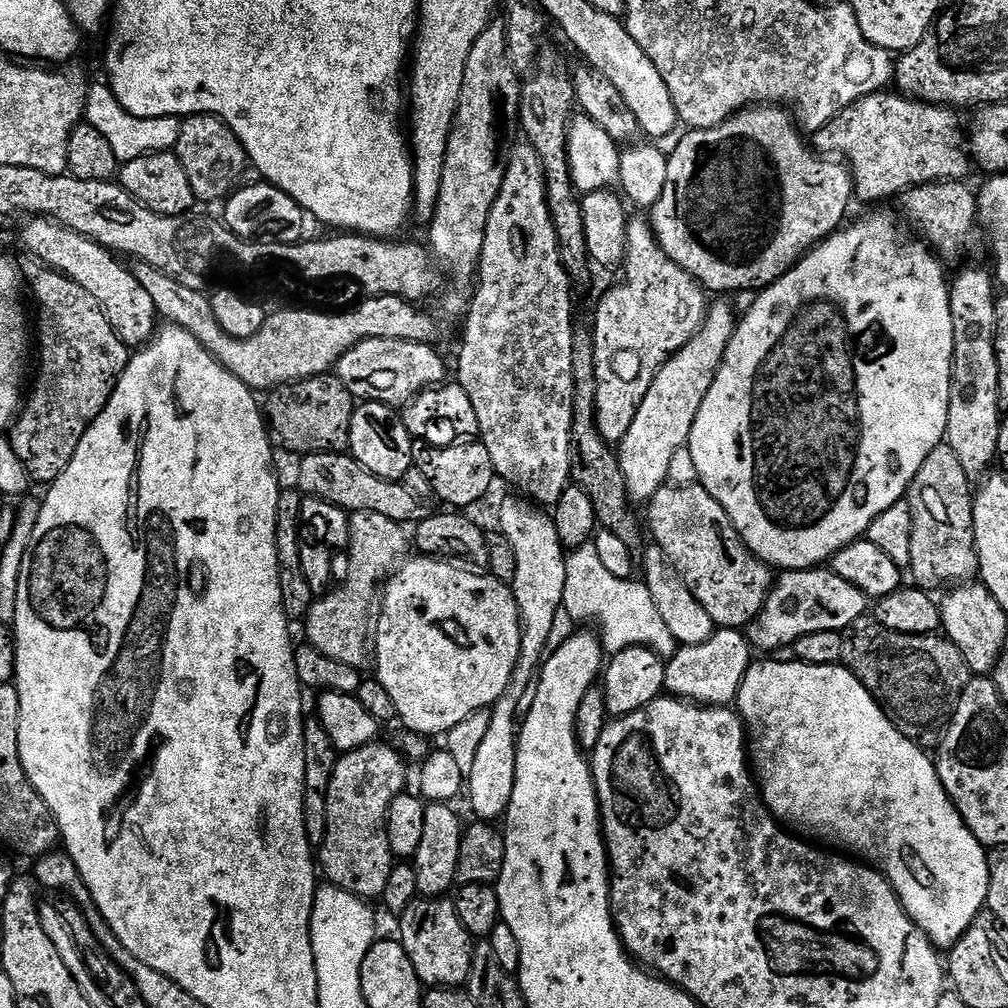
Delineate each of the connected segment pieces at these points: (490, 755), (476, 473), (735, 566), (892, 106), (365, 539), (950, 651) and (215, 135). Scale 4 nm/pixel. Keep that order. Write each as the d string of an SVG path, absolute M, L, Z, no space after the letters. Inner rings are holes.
M499 712L493 713L490 727L478 746L477 756L474 757L474 767L468 773L458 770L454 762L454 754L446 750L429 751L419 768L420 789L418 792L425 801L434 804L455 801L455 796L464 788L464 780L468 780L468 804L476 815L473 817L480 822L496 822L496 819L499 821L507 813L510 798L514 794L514 778L516 777L514 724L512 728L510 719Z
M475 439L451 444L445 448L430 448L420 442L413 447L412 458L415 467L420 468L432 487L432 496L444 503L441 505L451 506L456 510L468 510L471 504L478 503L491 490L492 480L497 479L489 451Z
M697 482L659 488L646 508L646 528L656 539L655 547L664 551L716 627L747 629L772 591L774 576L767 564L749 552L722 505Z
M881 90L846 106L846 110L826 122L822 130L811 133L810 144L817 153L831 154L847 162L854 181L855 199L864 204L876 204L891 196L899 197L908 189L923 184L960 182L965 179L970 156L966 151L965 129L964 132L960 129L960 120L956 116L959 115L943 104L925 104L922 100L909 100L892 90Z
M371 510L349 515L346 545L348 573L336 589L333 587L319 598L313 599L312 609L302 621L304 632L308 635L305 636L307 643L317 648L326 658L334 658L334 662L342 662L351 668L364 670L367 669L367 664L369 667L370 625L374 620L378 593L382 583L396 571L410 552L410 536L404 531L405 525L385 518L382 514L374 514Z
M865 614L844 629L843 663L866 686L866 690L876 700L876 705L884 711L886 718L903 736L916 741L921 746L935 745L952 718L952 712L966 690L966 686L974 674L970 666L966 666L966 658L962 658L962 650L954 646L947 636L933 634L930 636L907 636L894 630L886 630L871 615Z
M201 114L183 117L180 120L174 151L182 164L182 170L186 172L186 178L190 178L190 186L197 201L200 202L220 199L223 201L241 183L239 180L244 172L244 164L246 168L249 163L240 139L216 116Z

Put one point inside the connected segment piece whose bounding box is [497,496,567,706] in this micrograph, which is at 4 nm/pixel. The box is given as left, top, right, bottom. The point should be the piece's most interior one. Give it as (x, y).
(540, 559)

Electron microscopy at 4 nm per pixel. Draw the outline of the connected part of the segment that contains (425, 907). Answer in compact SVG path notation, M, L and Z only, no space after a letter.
M420 896L406 910L399 913L400 933L398 939L406 950L421 985L433 988L455 988L467 985L474 938L458 919L455 903L448 898Z

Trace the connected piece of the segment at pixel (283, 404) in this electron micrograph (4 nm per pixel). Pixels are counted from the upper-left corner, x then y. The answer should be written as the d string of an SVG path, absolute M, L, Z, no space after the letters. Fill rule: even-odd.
M334 374L311 376L308 380L297 380L294 384L281 384L263 397L262 411L268 425L268 441L273 449L284 452L300 452L301 457L323 452L348 452L350 418L357 401L342 386Z

